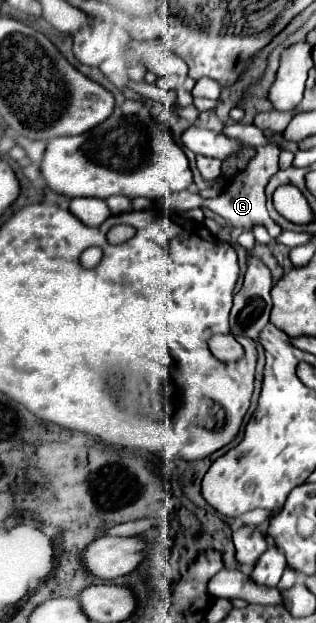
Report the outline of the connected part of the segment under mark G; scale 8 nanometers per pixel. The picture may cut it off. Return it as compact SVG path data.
M270 144L270 146L256 146L256 156L246 164L246 168L242 172L238 172L236 176L232 176L232 186L228 190L222 190L222 194L218 194L216 198L210 200L202 200L202 204L206 208L210 208L212 212L220 214L228 226L220 228L218 238L220 240L228 240L230 242L230 234L234 228L240 230L252 230L254 226L264 226L268 230L268 234L272 238L278 238L282 234L282 228L270 218L268 210L266 210L266 184L270 180L270 176L278 170L278 146Z

